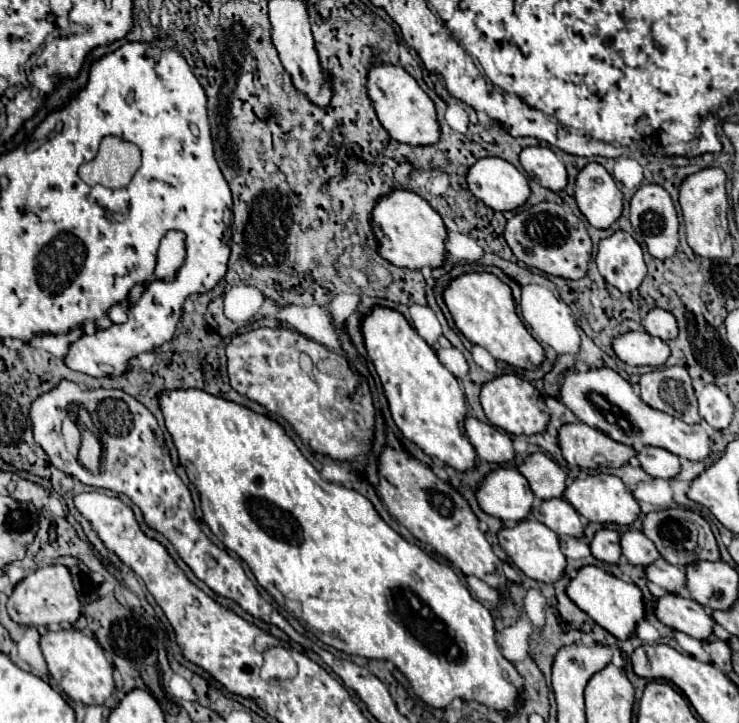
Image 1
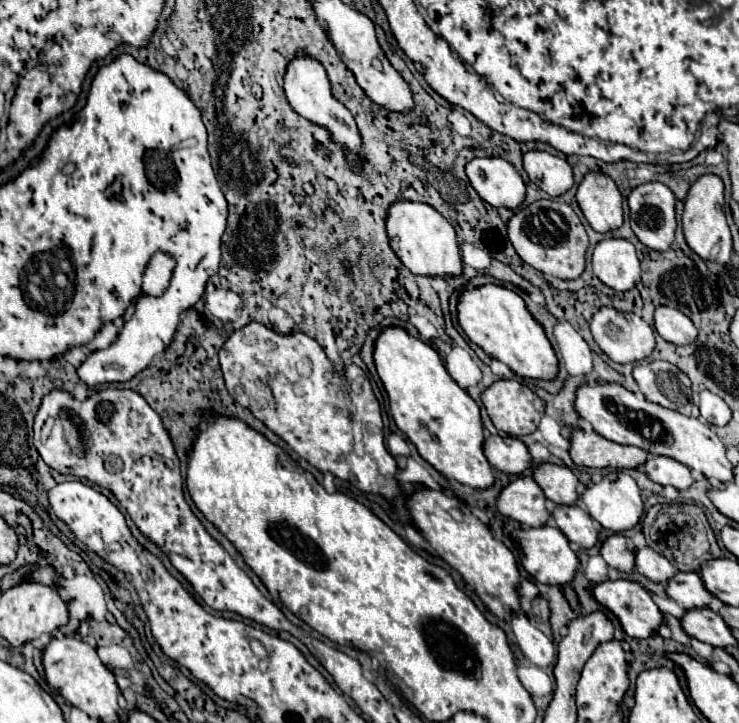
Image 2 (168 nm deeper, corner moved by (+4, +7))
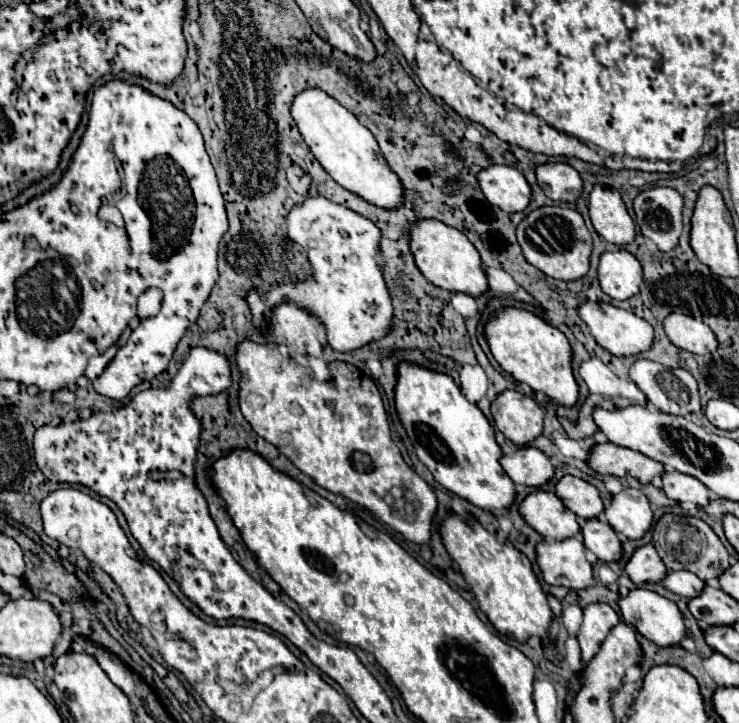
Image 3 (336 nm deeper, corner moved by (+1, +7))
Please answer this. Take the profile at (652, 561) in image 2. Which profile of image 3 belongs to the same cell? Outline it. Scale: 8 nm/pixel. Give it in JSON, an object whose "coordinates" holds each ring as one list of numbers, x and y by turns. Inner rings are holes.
{"coordinates":[[667,572,665,580,661,584,667,590,671,590,683,598,695,598,705,588,705,582,691,572]]}

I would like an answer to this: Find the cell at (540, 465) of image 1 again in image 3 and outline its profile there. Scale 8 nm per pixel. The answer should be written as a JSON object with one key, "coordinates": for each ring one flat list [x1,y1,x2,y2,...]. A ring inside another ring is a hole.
{"coordinates":[[563,476,555,486,555,494,569,510,573,510,583,520,597,518,605,510,599,490,575,476]]}

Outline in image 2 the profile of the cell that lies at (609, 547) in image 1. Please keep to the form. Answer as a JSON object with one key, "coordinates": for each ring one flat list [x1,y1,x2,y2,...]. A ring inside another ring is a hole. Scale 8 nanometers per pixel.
{"coordinates":[[622,534,608,536,600,546,600,554,608,562,608,566,612,566,620,572,632,572,634,570,632,552,636,552,636,546]]}

